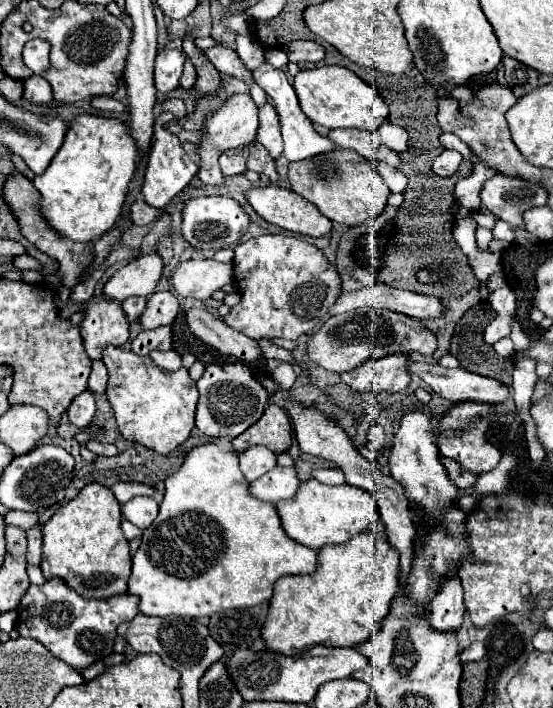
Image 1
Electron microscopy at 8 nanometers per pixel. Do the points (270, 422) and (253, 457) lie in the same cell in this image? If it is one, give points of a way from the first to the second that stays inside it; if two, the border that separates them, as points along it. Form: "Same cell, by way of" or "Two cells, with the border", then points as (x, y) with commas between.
Two cells, with the border (238, 455), (244, 453), (246, 450), (248, 450), (248, 448), (258, 446), (265, 446), (276, 455)

